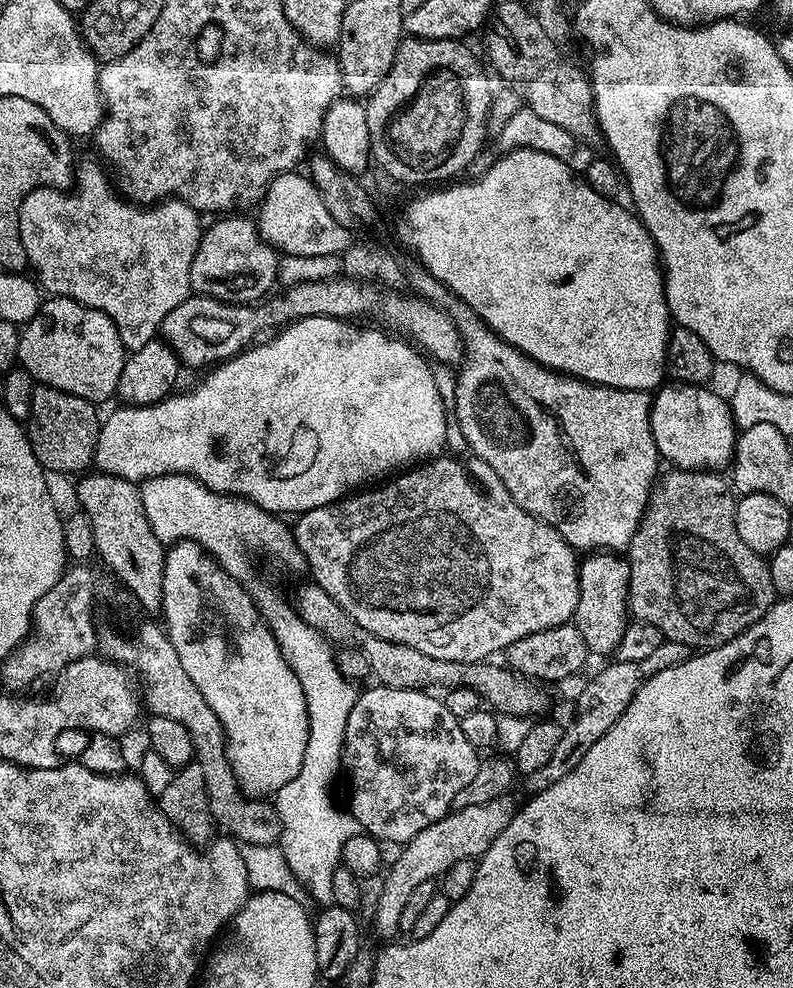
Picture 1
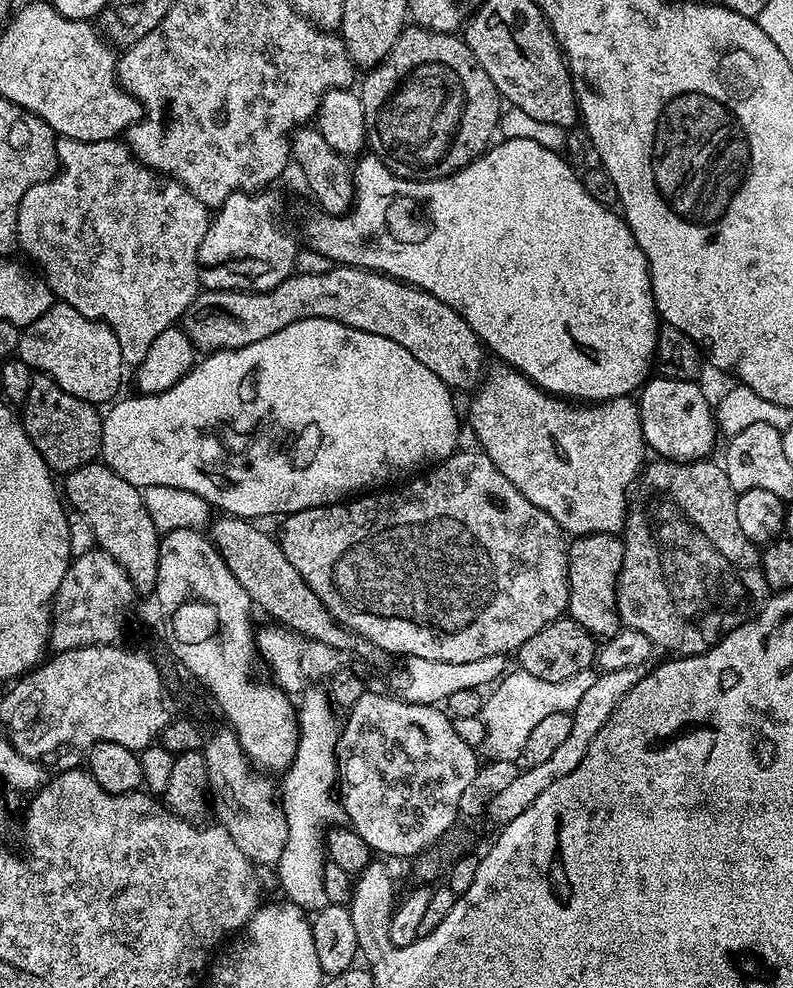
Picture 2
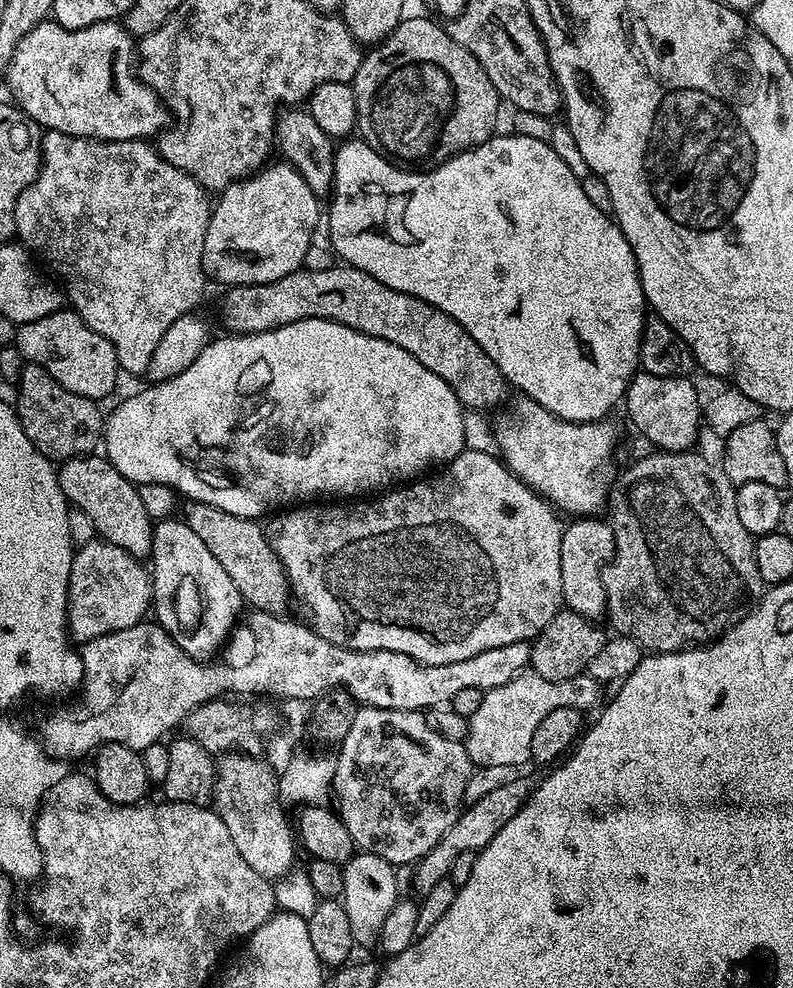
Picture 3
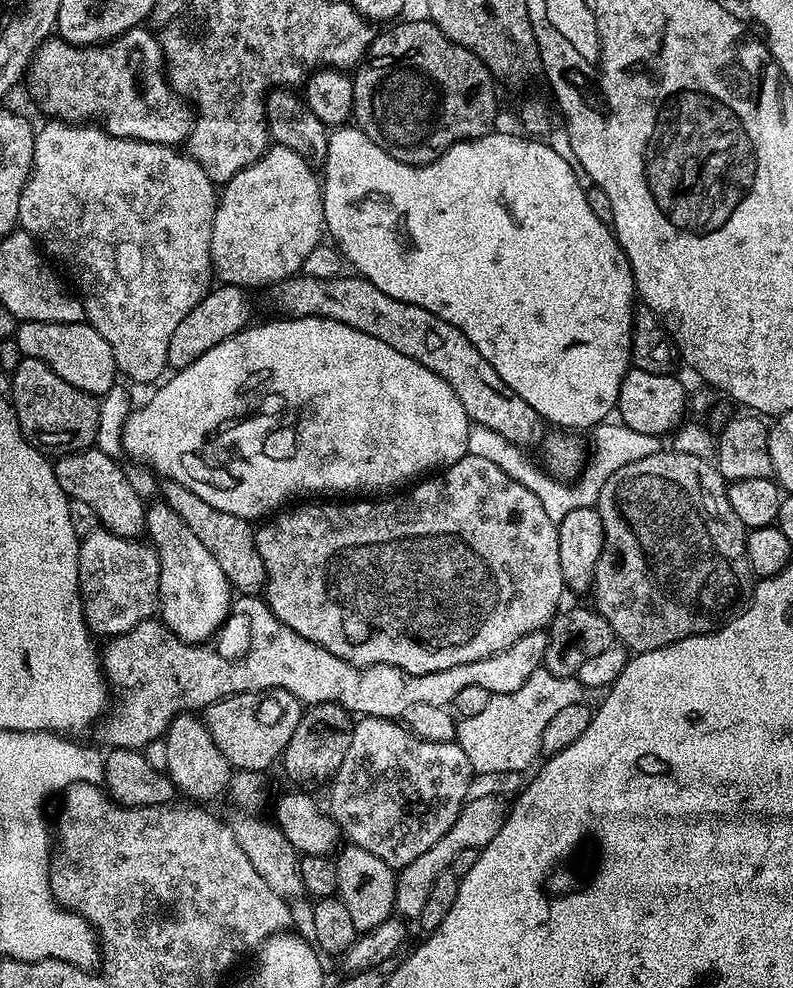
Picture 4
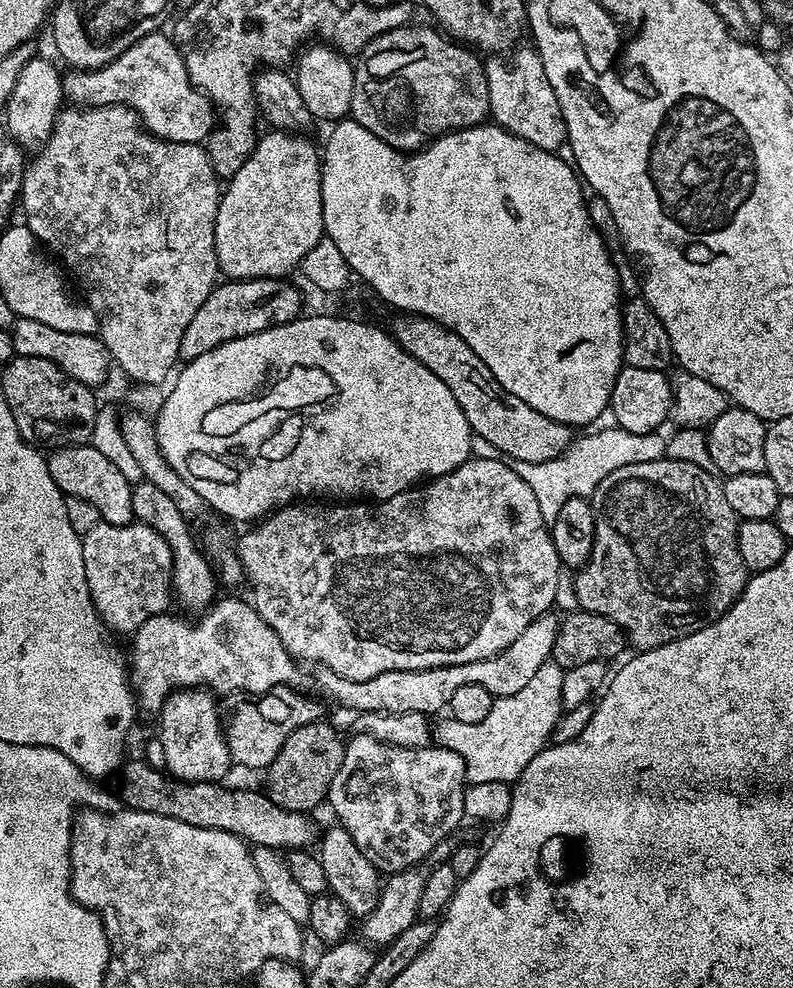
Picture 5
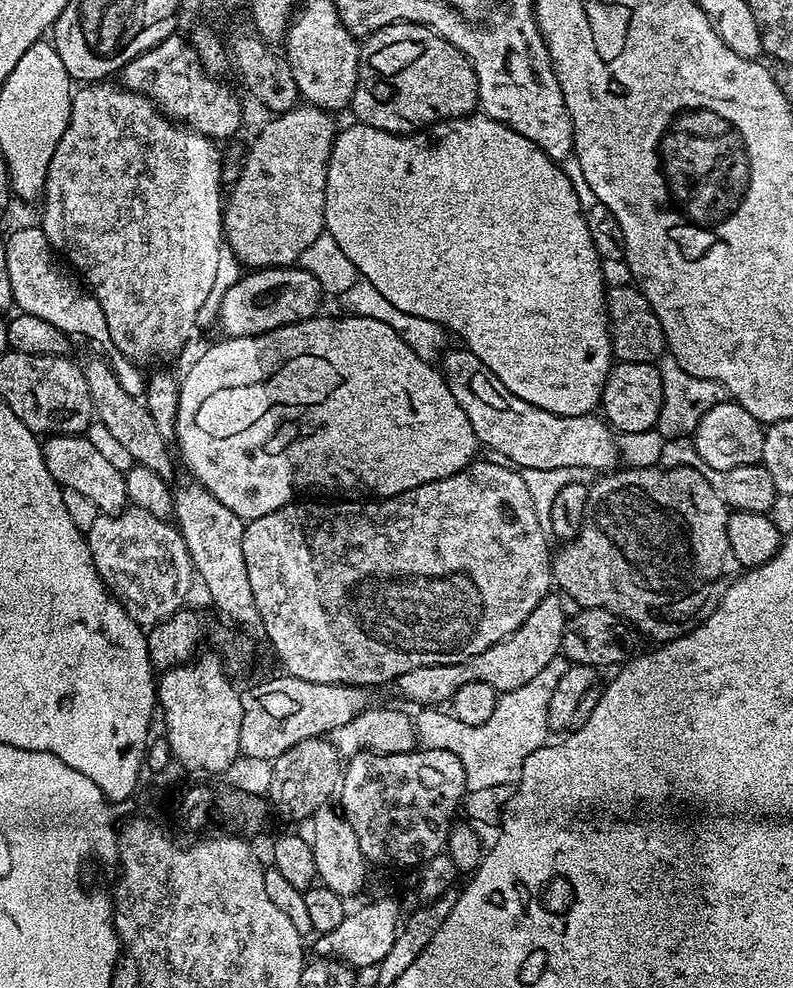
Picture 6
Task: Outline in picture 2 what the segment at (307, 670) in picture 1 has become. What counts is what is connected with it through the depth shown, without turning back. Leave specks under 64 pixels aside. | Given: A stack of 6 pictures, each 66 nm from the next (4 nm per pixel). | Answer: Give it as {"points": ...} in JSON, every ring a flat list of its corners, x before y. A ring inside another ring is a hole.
{"points":[[309,687,303,693,302,699,304,708,302,704,298,712,298,750,292,765,282,776,282,807,288,827,286,846,282,846,280,861,274,866,274,872,280,879,280,888,284,891,283,899,296,904,308,914,315,914,329,904,326,890,322,890,322,870,326,863,326,836,322,829,332,816,333,792,338,784,336,747,340,741,342,724,339,719,336,721,337,709,323,687]]}

